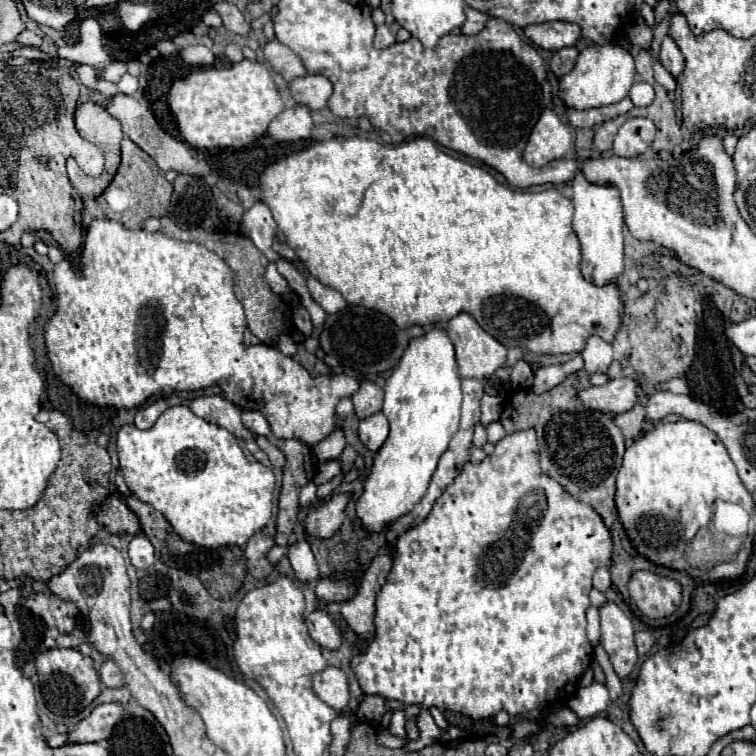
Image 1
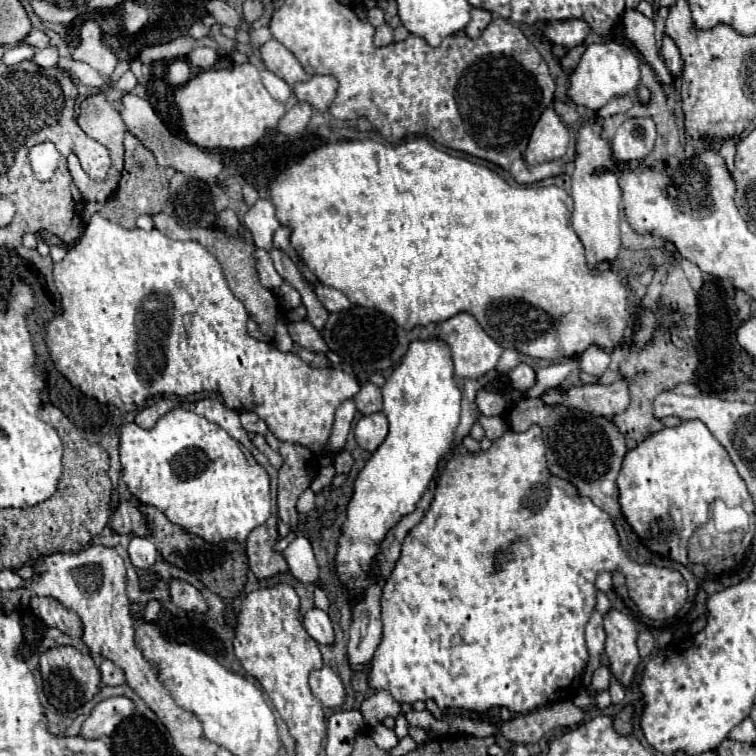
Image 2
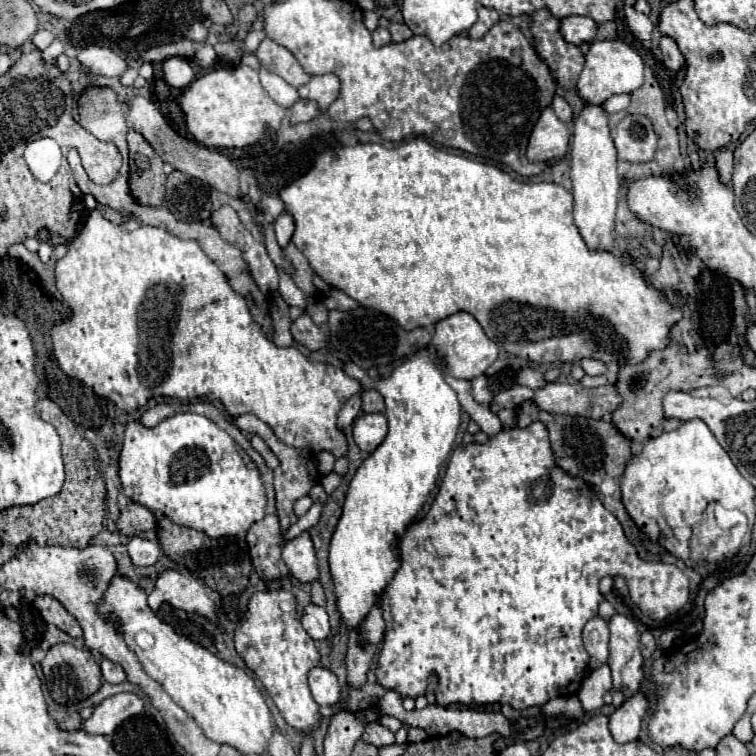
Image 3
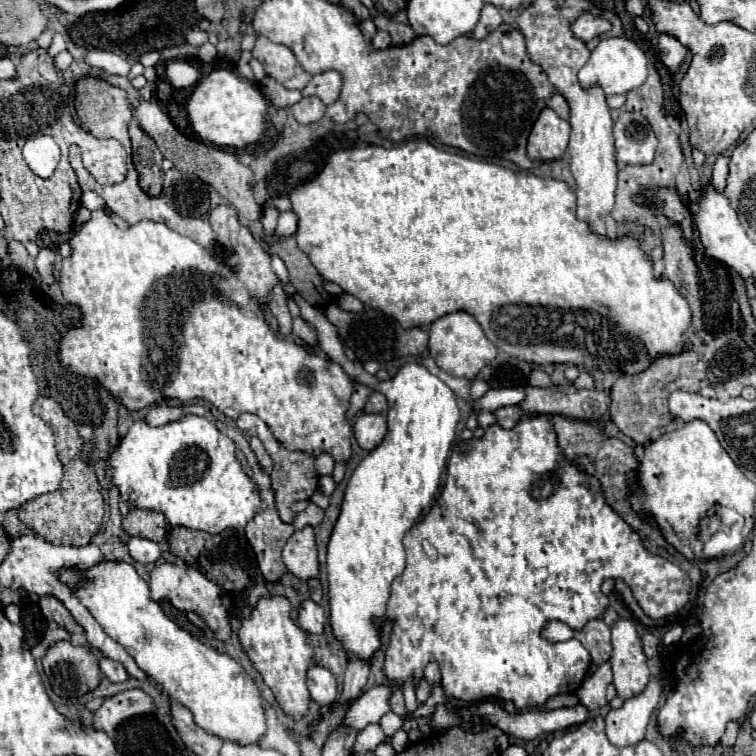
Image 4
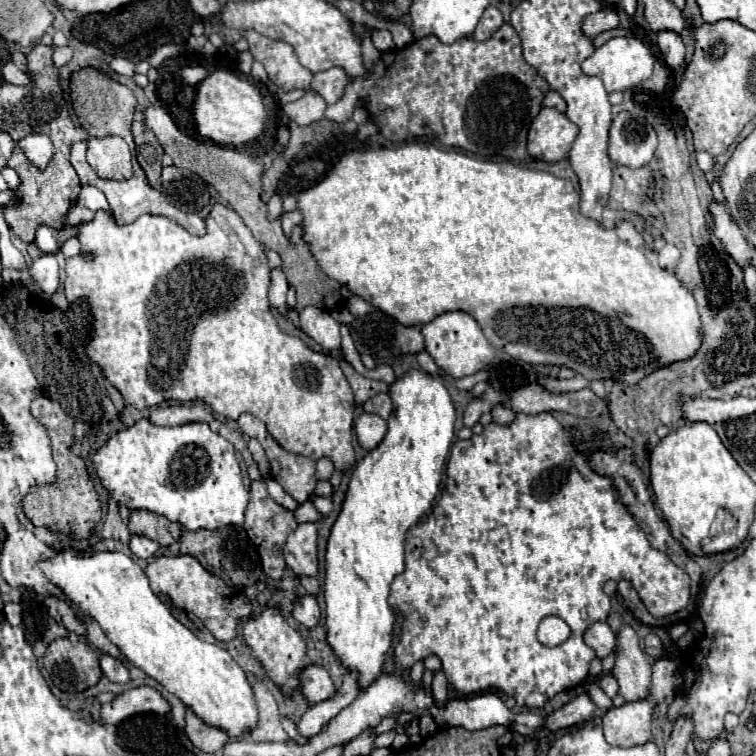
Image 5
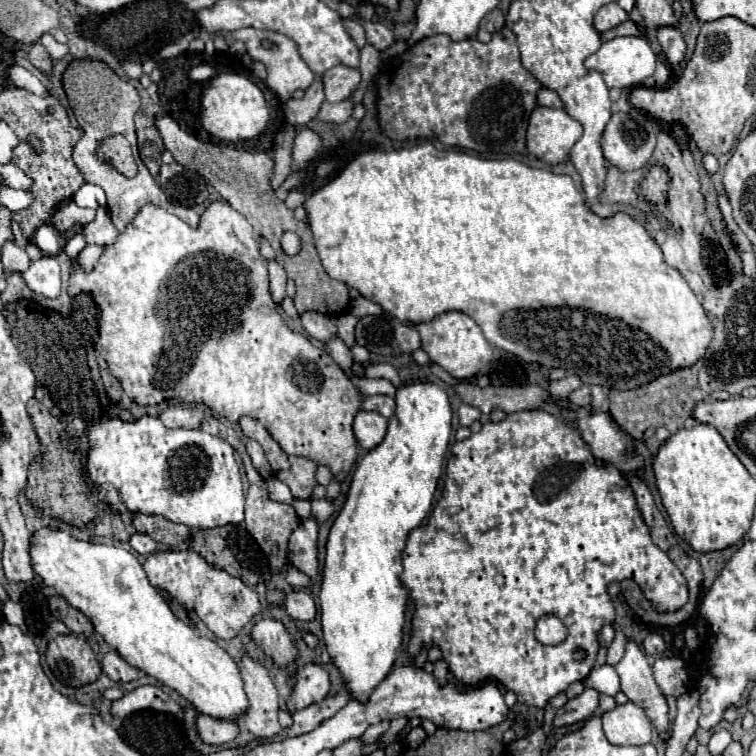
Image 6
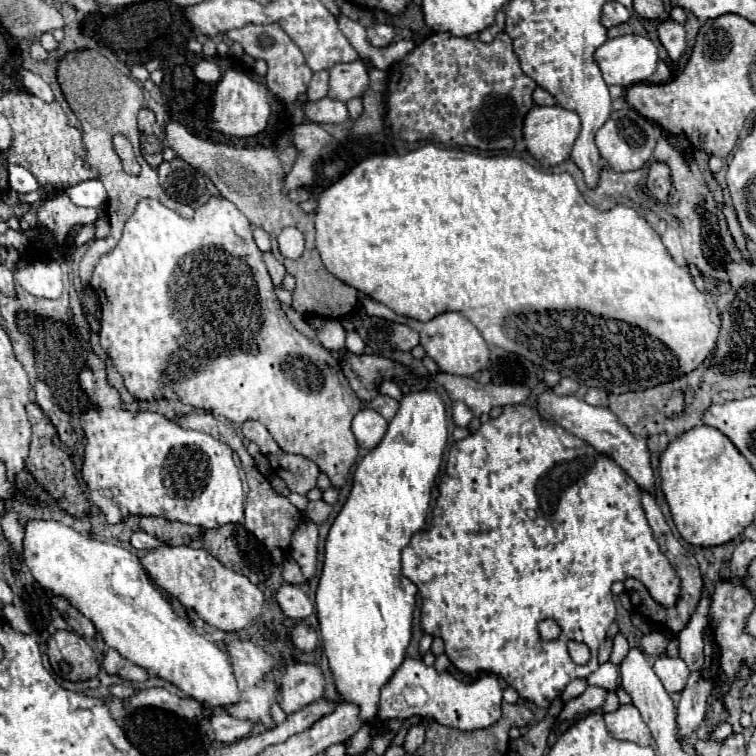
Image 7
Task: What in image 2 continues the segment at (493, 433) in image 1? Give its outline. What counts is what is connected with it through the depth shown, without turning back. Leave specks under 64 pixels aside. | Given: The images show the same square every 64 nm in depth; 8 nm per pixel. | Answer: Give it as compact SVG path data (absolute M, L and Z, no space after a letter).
M478 414L478 422L480 422L480 426L484 428L484 432L486 432L486 436L488 436L490 440L500 438L500 436L508 430L506 422L504 422L500 416L488 418L488 416L484 416L484 414Z

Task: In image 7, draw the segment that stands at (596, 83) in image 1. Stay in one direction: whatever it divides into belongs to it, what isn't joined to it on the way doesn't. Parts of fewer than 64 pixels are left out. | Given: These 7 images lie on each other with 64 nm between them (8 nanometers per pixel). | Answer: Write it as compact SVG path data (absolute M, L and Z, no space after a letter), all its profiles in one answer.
M638 34L610 38L594 56L606 84L618 84L622 88L646 82L658 64L658 48L650 38Z

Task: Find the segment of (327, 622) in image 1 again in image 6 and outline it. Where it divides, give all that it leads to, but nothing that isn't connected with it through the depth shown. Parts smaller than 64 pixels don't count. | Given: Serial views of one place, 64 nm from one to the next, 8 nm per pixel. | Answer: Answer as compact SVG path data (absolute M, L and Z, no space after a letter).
M292 590L292 592L284 594L284 608L286 608L288 616L292 616L294 620L300 620L300 622L314 620L314 616L316 616L314 600L304 590Z

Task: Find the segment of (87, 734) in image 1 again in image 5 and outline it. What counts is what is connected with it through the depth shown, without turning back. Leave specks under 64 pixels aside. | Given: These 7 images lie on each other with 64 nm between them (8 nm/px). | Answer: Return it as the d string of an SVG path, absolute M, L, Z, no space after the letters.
M140 686L134 690L126 690L118 694L112 702L102 706L102 722L104 724L118 724L124 718L140 712L156 712L166 714L170 712L168 700L150 686Z

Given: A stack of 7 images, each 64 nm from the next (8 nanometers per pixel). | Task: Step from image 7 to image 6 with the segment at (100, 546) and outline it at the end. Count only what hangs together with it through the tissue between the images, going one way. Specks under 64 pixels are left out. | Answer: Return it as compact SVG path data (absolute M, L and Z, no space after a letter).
M44 526L36 530L30 538L30 564L36 576L42 580L42 584L54 588L76 610L88 616L90 622L94 624L94 630L128 664L136 666L138 670L144 670L146 674L160 680L164 686L182 694L200 714L208 714L212 718L236 720L240 712L248 708L248 698L242 688L242 676L230 654L222 650L216 642L196 636L186 622L178 620L172 614L168 602L148 582L148 576L142 564L138 562L138 558L128 550L110 544L94 544L94 542L78 540L68 530L60 530L56 526Z

